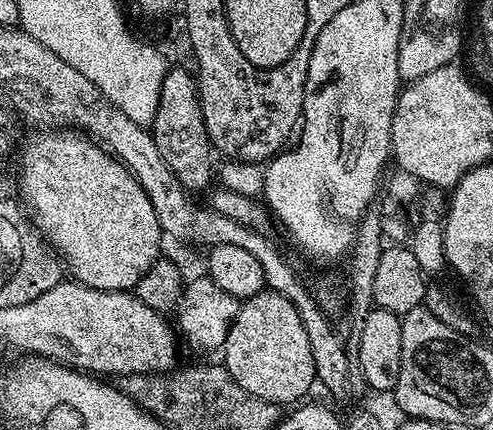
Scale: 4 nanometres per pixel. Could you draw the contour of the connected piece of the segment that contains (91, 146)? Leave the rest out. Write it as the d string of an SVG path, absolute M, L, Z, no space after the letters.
M67 128L62 132L43 132L40 134L43 135L36 142L29 143L24 148L23 155L19 158L17 194L19 190L20 196L18 195L18 197L21 199L22 205L29 211L34 225L45 235L51 249L59 255L64 267L69 271L70 277L74 281L81 283L83 286L97 288L98 290L134 291L136 284L141 280L141 276L145 276L145 272L149 272L149 268L153 268L153 264L159 261L161 257L159 245L165 241L163 229L160 228L159 221L157 220L157 212L153 212L153 204L149 204L149 196L145 196L145 188L141 188L138 178L114 154L108 152L98 142L88 138L86 134L78 129Z

